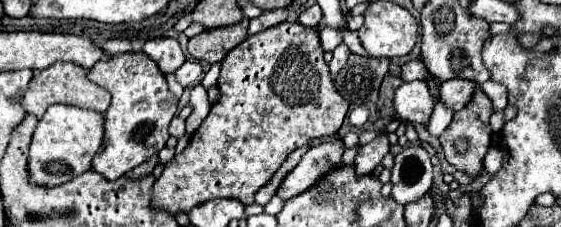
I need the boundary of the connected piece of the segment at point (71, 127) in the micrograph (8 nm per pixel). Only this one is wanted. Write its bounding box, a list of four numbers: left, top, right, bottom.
[29,106,103,186]

